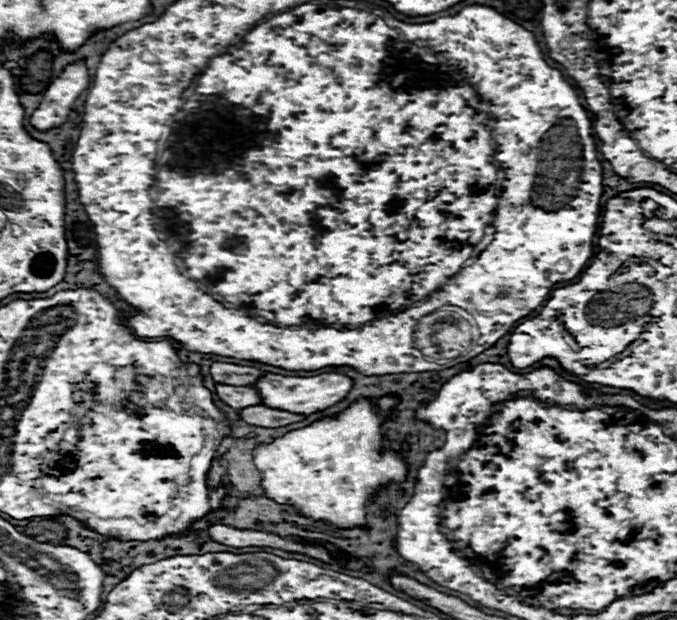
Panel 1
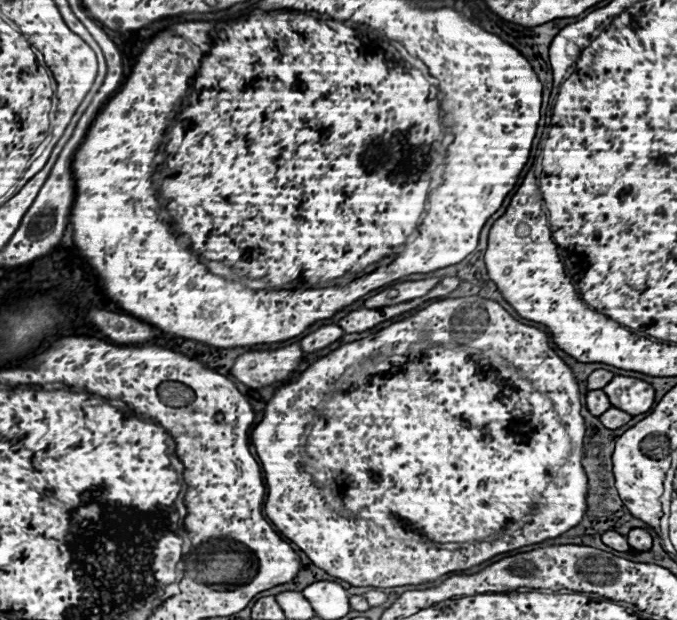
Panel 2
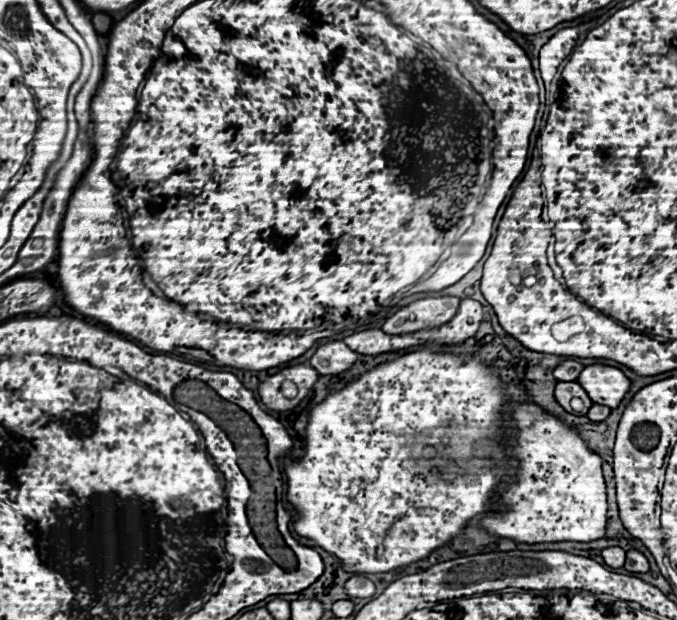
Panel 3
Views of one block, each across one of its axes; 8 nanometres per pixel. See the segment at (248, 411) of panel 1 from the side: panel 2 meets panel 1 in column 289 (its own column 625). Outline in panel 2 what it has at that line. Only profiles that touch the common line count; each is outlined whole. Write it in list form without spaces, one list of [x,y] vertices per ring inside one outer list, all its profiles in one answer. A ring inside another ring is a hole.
[[[610,408],[610,410],[606,410],[606,412],[600,416],[600,422],[602,422],[606,428],[610,428],[610,430],[616,430],[616,428],[628,424],[630,420],[632,420],[632,416],[630,416],[628,412],[618,410],[618,408]]]

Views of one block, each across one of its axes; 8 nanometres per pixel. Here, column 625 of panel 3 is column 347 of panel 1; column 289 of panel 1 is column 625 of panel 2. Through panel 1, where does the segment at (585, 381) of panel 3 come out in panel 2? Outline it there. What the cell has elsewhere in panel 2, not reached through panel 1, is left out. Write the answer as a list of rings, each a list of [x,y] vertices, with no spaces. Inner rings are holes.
[[[614,376],[610,384],[606,384],[604,392],[610,396],[614,408],[622,408],[632,416],[648,412],[654,406],[654,388],[652,384],[628,378],[628,376]]]

